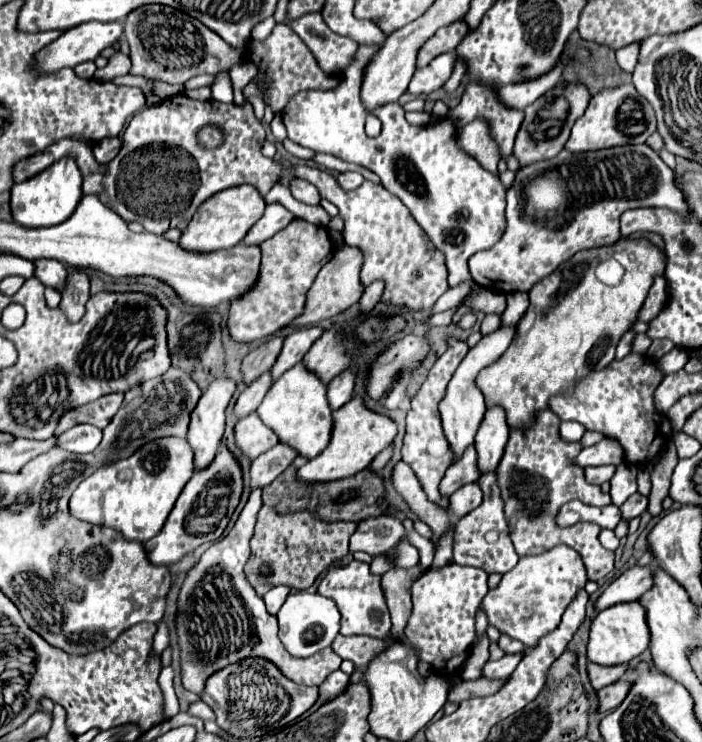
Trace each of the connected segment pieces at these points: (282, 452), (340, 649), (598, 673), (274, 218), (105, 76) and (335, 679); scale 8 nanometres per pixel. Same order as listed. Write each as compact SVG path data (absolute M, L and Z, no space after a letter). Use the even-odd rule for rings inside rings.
M282 443L260 455L250 467L250 489L254 491L272 483L294 459L296 459L294 451L290 451L290 447Z
M338 635L334 639L334 651L342 659L350 659L356 667L366 667L366 663L386 647L384 639L368 637L368 635Z
M588 663L586 669L588 669L588 677L590 677L590 683L592 683L594 691L600 691L602 687L616 683L624 675L626 665L618 665L618 667L598 667L596 663Z
M272 203L266 205L264 215L254 223L254 227L246 233L246 237L242 239L244 245L260 245L262 241L270 239L272 235L276 235L280 229L284 229L290 219L294 219L294 215L290 211L286 211L282 205Z
M116 51L116 53L110 57L108 65L106 65L104 69L98 69L98 71L96 71L96 77L102 79L102 81L112 81L114 77L126 75L128 69L130 69L130 57L124 55L122 51Z
M340 669L334 671L334 673L320 685L320 697L318 697L318 701L316 701L316 705L314 705L312 709L318 709L320 705L336 699L336 697L346 689L348 683L350 683L350 677L348 677L346 673L342 673Z

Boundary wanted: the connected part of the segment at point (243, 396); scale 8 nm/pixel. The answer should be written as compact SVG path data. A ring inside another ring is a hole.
M264 373L262 377L258 377L254 383L250 383L238 397L236 405L234 405L234 415L238 419L248 417L250 413L254 413L258 409L258 405L262 403L266 391L270 389L270 373Z

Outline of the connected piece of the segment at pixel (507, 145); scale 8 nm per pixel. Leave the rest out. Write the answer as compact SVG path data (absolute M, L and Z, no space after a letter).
M470 83L460 105L448 111L448 117L456 125L468 125L474 119L484 119L488 123L490 137L498 143L500 157L508 159L512 155L514 139L524 119L524 113L506 109L498 101L496 91L486 91L486 87L478 87L478 83Z

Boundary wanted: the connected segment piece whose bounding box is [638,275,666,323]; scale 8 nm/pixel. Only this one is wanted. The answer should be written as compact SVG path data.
M658 275L658 277L654 277L654 283L652 283L652 287L650 287L650 291L648 291L648 297L646 297L646 301L644 301L642 309L638 311L638 321L648 323L650 319L654 319L654 317L662 311L662 307L664 307L664 305L666 305L664 277L662 277L662 275Z

